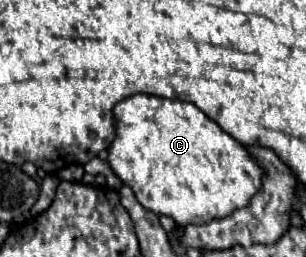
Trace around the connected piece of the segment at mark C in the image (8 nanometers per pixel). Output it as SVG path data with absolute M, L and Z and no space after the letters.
M137 93L123 99L113 109L115 115L115 139L109 145L107 163L111 171L133 189L137 201L155 215L171 217L179 227L205 225L213 219L227 217L235 209L241 209L257 193L261 169L249 157L239 141L227 135L215 121L211 121L193 103L163 99L155 95Z

